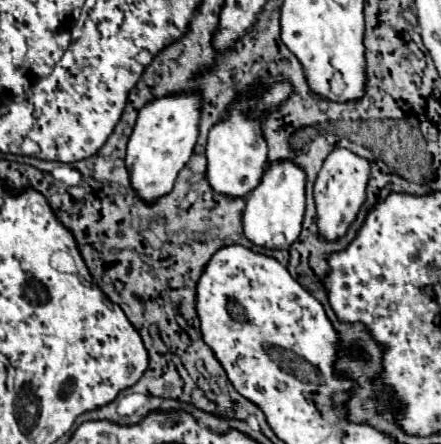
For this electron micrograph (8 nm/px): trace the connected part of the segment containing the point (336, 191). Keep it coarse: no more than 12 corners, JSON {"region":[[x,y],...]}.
{"region":[[345,147],[315,181],[323,237],[345,235],[365,201],[369,161]]}

